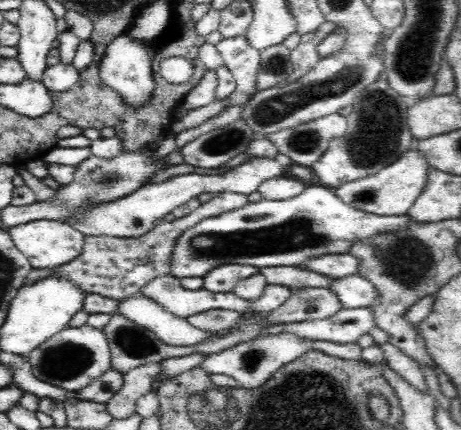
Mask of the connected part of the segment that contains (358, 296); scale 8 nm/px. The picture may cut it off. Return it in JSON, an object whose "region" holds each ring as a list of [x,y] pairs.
{"region":[[[359,274],[333,279],[331,287],[327,288],[337,294],[343,307],[347,309],[367,308],[377,299],[377,292],[375,292],[373,283]]]}

